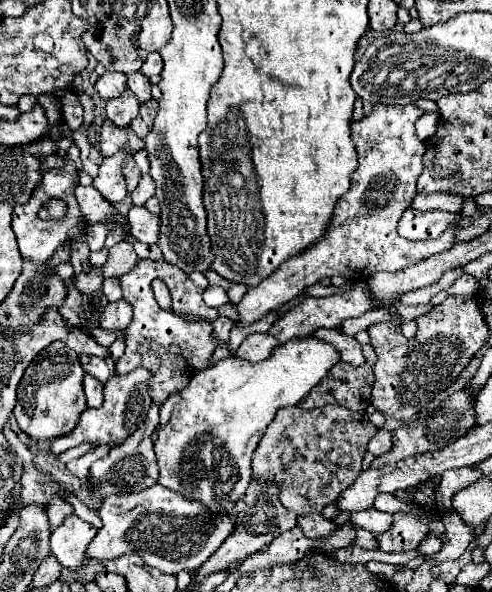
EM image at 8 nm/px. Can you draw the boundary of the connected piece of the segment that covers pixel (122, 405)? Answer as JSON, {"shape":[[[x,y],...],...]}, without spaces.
{"shape":[[[137,367],[125,375],[115,373],[111,379],[105,381],[103,407],[85,409],[79,417],[77,427],[69,435],[63,435],[51,443],[51,453],[59,455],[59,453],[63,453],[75,445],[85,443],[85,441],[95,443],[95,445],[103,445],[103,443],[119,445],[119,443],[123,443],[127,439],[127,435],[131,435],[131,429],[135,429],[135,423],[143,423],[147,417],[147,407],[151,407],[149,381],[151,381],[151,369],[145,369],[145,367]]]}

